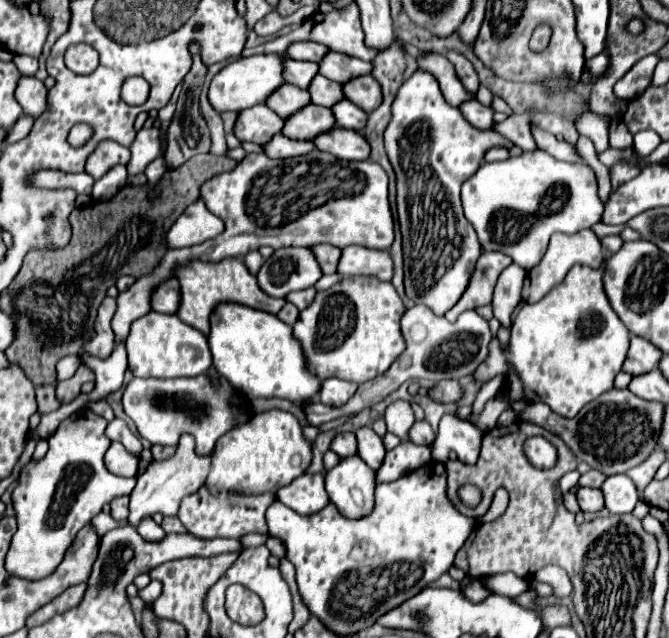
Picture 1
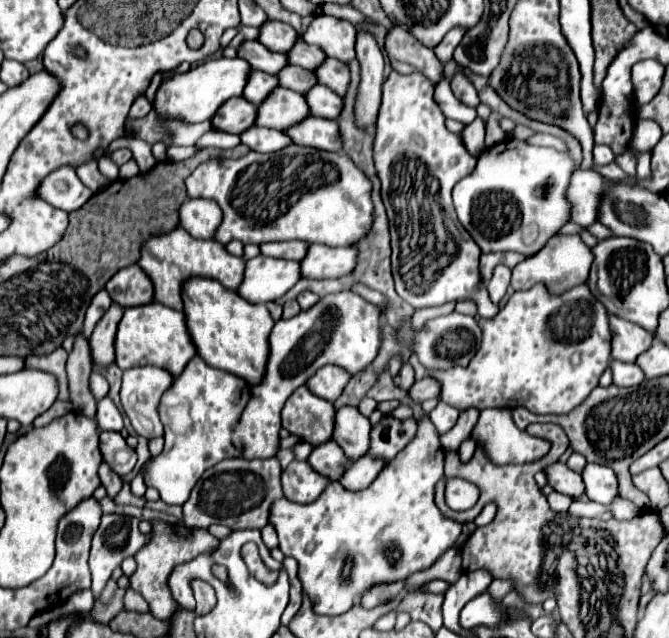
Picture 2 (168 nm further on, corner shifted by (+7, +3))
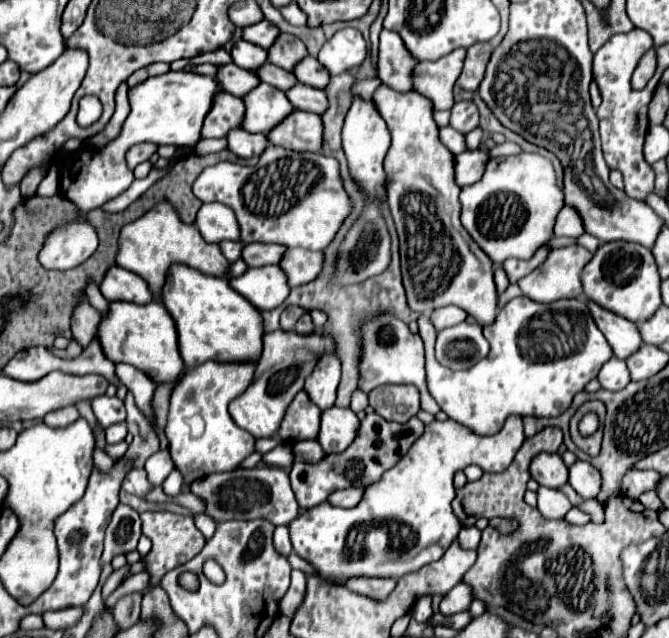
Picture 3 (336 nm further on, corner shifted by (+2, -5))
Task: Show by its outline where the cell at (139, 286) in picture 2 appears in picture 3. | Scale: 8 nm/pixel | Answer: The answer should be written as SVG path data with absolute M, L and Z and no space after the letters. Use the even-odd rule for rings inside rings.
M110 266L110 270L106 270L100 282L100 292L106 300L126 300L134 304L146 304L152 300L146 282L138 274L120 266Z

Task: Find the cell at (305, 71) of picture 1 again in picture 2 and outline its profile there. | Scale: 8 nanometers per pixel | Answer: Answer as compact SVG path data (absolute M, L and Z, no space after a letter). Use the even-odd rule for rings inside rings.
M243 42L239 46L239 56L245 58L249 64L255 66L255 70L263 70L267 74L279 74L285 66L289 66L287 54L271 52L261 42Z

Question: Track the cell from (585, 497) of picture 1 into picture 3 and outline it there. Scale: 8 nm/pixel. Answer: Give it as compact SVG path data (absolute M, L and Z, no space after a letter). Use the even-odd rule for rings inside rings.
M536 454L530 462L530 476L548 488L560 488L566 484L566 464L560 454Z

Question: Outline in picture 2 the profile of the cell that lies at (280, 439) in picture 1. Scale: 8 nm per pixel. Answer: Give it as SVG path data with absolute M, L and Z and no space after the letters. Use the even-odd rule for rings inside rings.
M351 290L327 294L309 310L303 310L289 320L275 322L269 336L269 348L271 358L267 378L261 386L253 388L249 406L245 408L237 430L233 430L233 444L241 450L239 458L243 460L277 456L283 404L321 366L335 364L353 376L363 372L377 358L381 348L381 308Z

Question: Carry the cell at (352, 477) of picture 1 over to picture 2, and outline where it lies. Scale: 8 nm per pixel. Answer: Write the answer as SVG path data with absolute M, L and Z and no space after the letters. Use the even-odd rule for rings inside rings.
M329 440L321 446L315 446L313 454L309 456L309 464L313 466L313 470L327 476L331 482L341 480L341 476L347 470L347 462L349 462L349 458L345 458L345 452L333 440Z

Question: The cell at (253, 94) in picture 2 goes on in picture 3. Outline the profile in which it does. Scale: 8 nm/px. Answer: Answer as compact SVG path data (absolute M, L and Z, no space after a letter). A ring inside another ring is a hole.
M234 64L218 66L214 80L218 82L218 86L224 92L230 92L238 98L242 98L242 94L250 92L254 86L258 86L258 78L254 74L250 74L248 70L242 70L240 66L234 66Z

